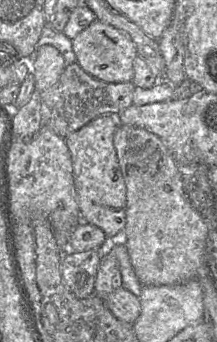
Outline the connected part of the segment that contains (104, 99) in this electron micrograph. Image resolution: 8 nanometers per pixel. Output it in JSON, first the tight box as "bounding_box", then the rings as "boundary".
{"bounding_box":[41,62,133,138],"boundary":[[[78,62],[66,66],[58,81],[41,92],[42,126],[65,138],[101,115],[118,115],[133,104],[133,82],[107,83],[86,71]]]}

